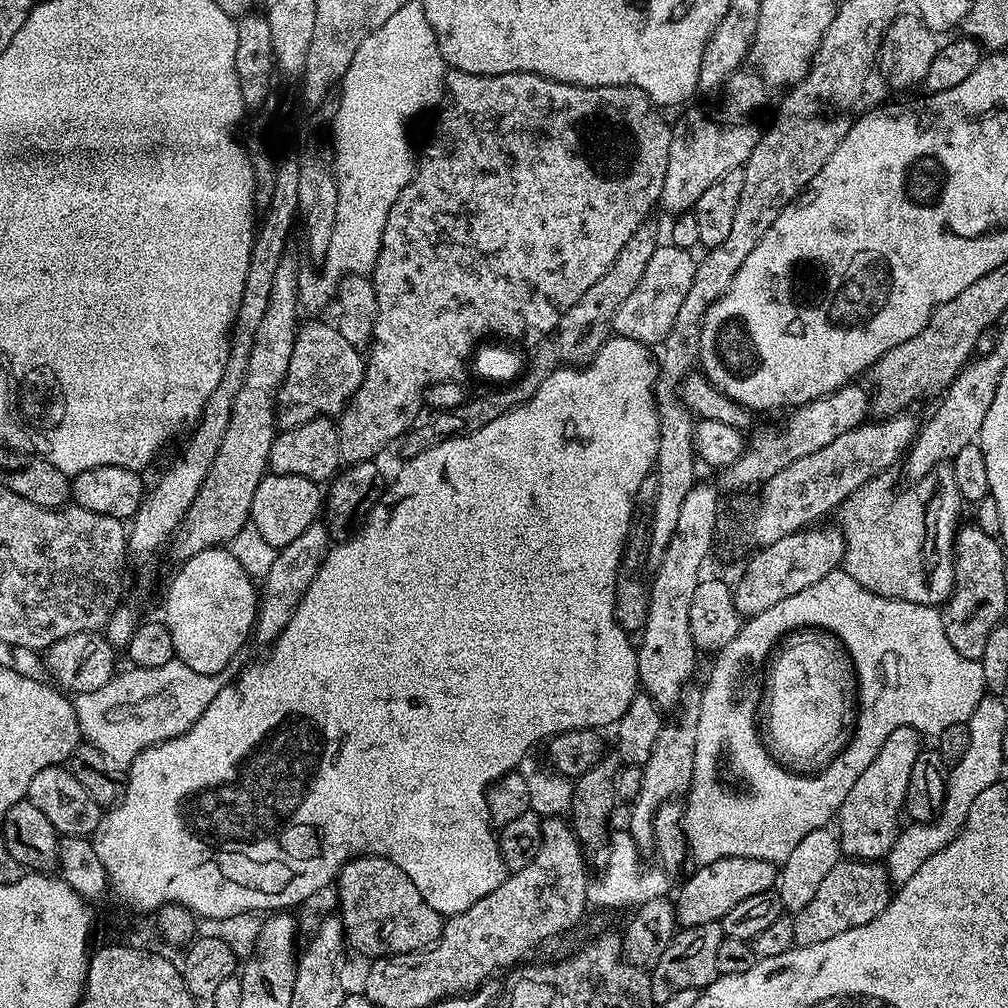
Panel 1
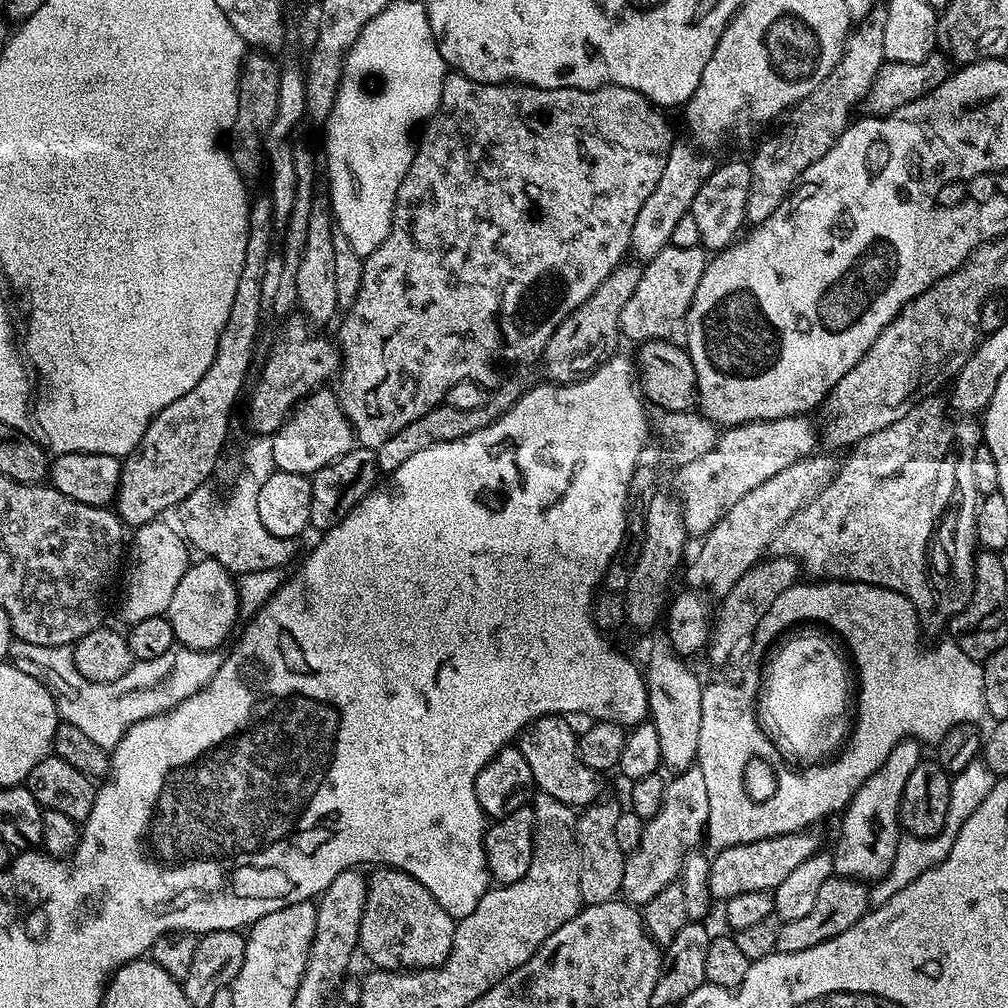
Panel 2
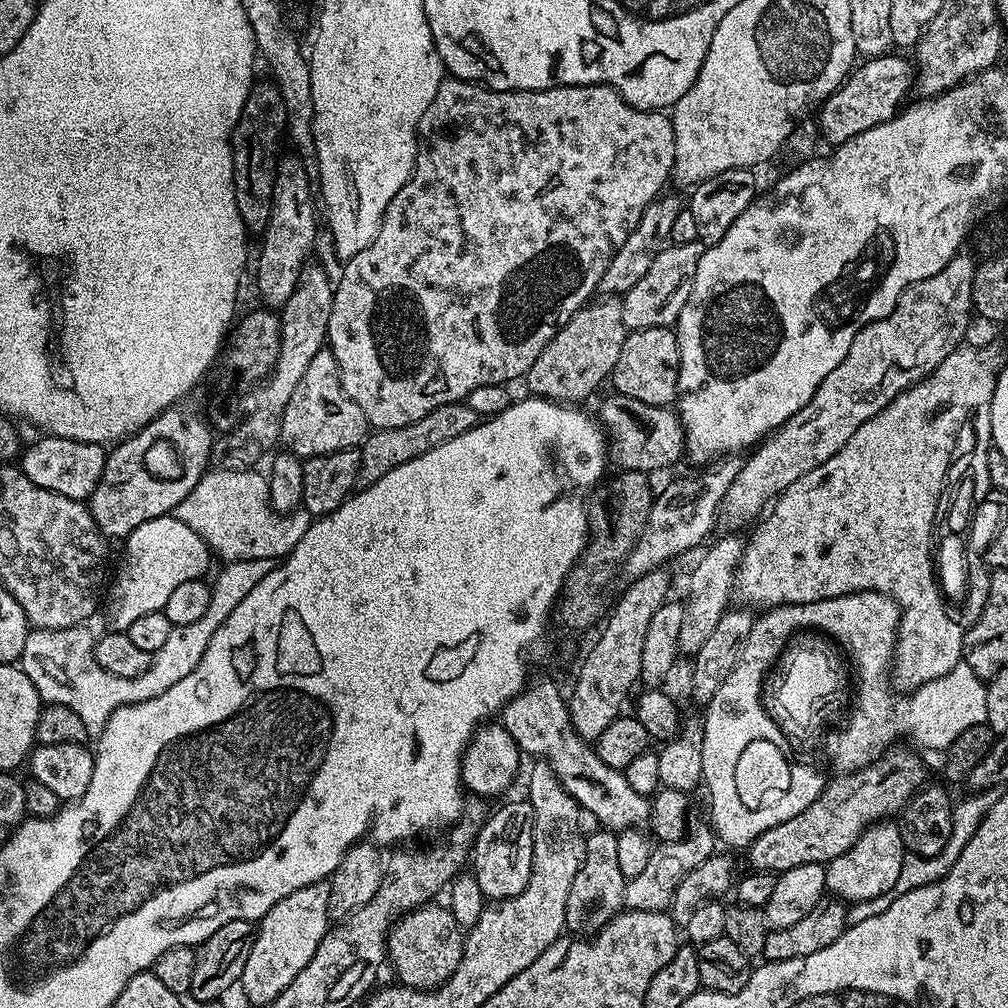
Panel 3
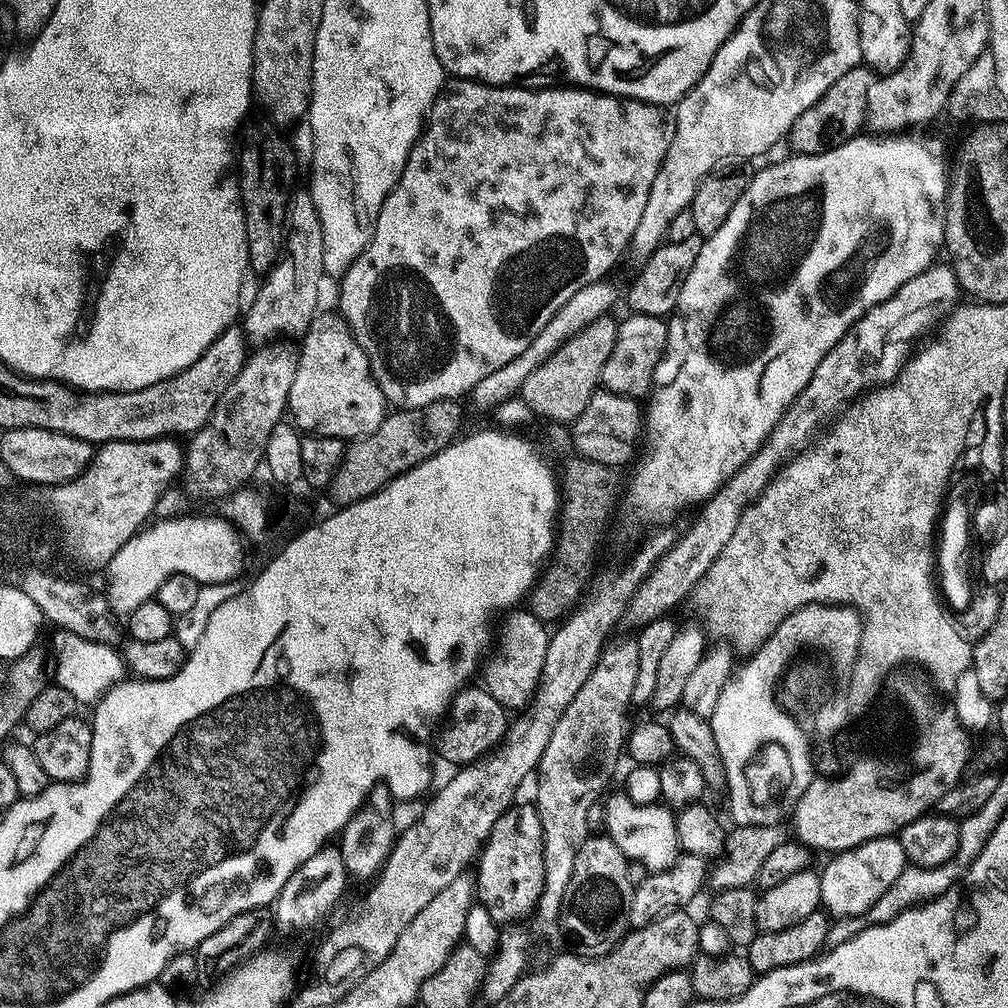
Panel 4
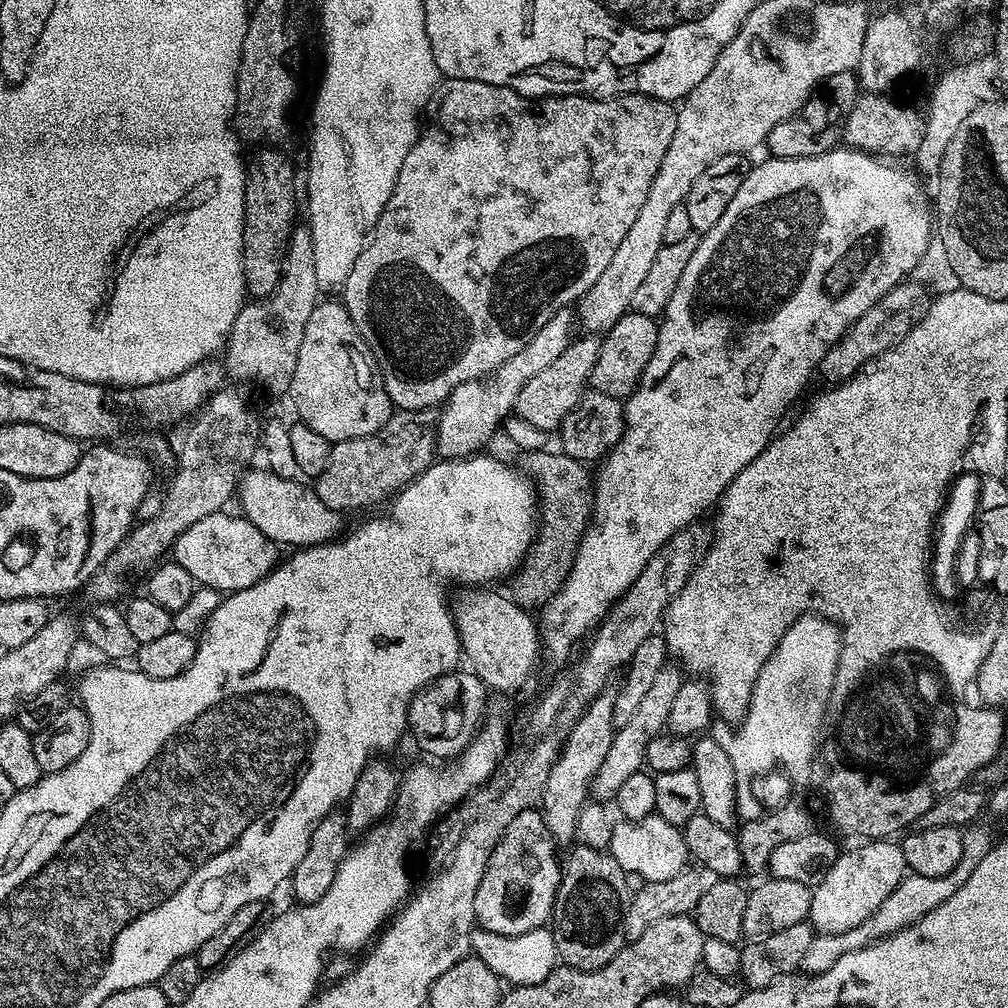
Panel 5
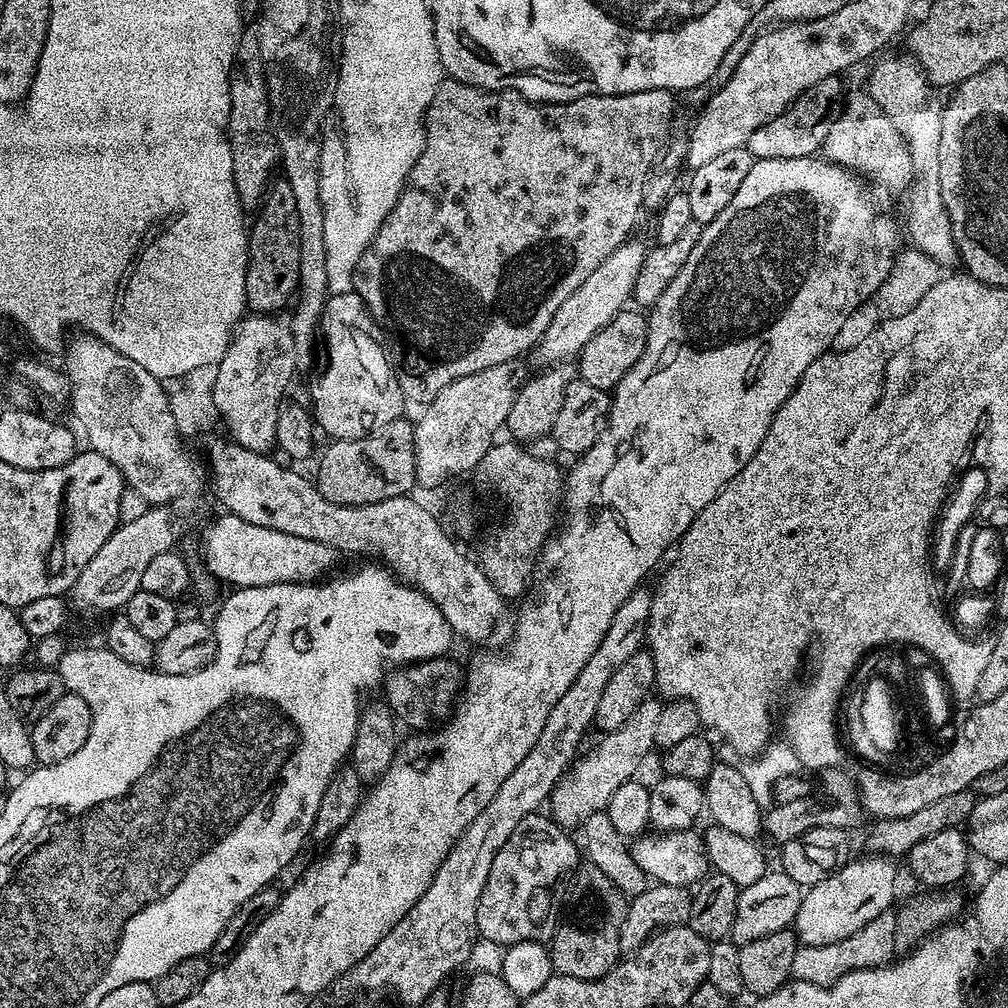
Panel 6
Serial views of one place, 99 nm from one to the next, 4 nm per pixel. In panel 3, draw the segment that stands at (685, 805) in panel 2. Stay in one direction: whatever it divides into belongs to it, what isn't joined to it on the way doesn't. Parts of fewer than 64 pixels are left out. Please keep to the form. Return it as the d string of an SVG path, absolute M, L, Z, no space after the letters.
M689 823L686 834L679 840L660 842L653 847L650 860L644 867L642 874L635 875L624 885L624 903L631 910L646 910L647 912L662 912L671 905L679 883L696 866L712 856L717 851L718 841L716 833L707 823Z

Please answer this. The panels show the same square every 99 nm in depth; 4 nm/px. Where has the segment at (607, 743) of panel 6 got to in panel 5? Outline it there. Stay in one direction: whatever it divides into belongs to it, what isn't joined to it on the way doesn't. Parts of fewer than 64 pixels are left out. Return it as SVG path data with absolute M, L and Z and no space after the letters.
M665 666L662 670L658 670L658 678L654 678L654 686L650 686L649 692L642 698L642 706L638 706L638 710L634 710L634 718L630 718L630 722L617 727L610 742L610 750L606 754L598 774L592 779L590 792L597 801L615 801L622 782L626 782L626 778L630 778L630 774L641 771L645 767L651 740L668 728L670 706L686 679L685 673L679 667L676 667L677 669L672 667Z

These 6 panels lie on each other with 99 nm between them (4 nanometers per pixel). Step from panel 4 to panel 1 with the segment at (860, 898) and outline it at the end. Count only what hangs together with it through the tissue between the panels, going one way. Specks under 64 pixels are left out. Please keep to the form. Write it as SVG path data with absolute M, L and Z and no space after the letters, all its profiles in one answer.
M895 728L893 732L889 732L874 762L870 762L870 766L862 770L858 782L854 782L850 794L846 794L838 813L840 850L845 857L877 862L887 857L890 846L894 846L896 841L896 819L902 816L906 782L910 782L910 770L914 762L918 762L918 754L922 750L920 740L922 733L913 728Z

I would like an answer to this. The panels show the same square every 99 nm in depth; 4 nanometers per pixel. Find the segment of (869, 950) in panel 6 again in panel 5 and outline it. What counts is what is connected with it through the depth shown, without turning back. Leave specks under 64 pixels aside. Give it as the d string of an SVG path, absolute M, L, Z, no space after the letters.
M972 826L964 832L964 857L962 862L958 862L958 866L954 866L954 870L950 870L950 874L946 874L942 878L922 878L915 874L905 875L903 882L890 894L890 898L886 898L886 902L882 902L882 906L878 906L878 910L874 910L874 914L870 914L870 918L866 918L866 922L862 922L850 930L842 930L838 934L817 935L813 939L810 950L806 950L806 958L802 965L803 971L815 974L830 970L830 966L834 966L834 962L838 962L838 958L842 958L842 954L850 954L854 950L865 948L867 944L875 944L877 940L884 940L887 936L901 932L902 929L909 928L926 914L930 914L930 910L942 906L942 902L946 902L946 898L950 898L950 894L957 893L958 888L966 882L966 878L970 878L970 874L974 874L978 862L982 862L982 858L986 858L989 849L994 846L994 840L991 840L987 830L980 827Z

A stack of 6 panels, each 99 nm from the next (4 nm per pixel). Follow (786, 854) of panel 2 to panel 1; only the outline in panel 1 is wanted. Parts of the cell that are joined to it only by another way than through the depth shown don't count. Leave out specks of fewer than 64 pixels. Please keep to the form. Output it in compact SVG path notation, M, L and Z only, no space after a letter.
M722 858L710 864L701 864L697 872L680 888L680 893L674 896L676 923L680 928L702 926L706 922L718 922L730 910L730 906L738 906L738 902L750 898L750 894L762 894L769 891L778 879L777 865L768 860L751 860L750 858Z

